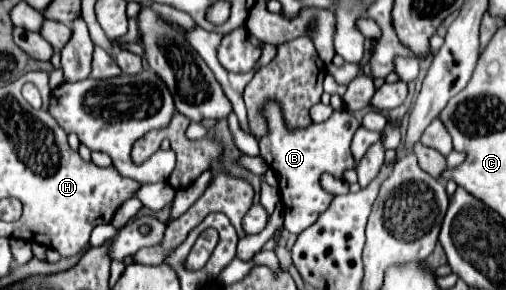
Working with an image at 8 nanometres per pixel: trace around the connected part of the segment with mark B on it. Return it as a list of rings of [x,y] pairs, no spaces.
[[[270,104],[266,108],[266,116],[272,132],[266,138],[260,138],[260,156],[266,164],[280,174],[280,198],[284,204],[284,228],[292,234],[300,234],[310,224],[318,220],[318,216],[330,206],[332,194],[326,192],[320,184],[322,174],[332,174],[334,178],[342,178],[346,170],[356,168],[356,160],[350,150],[352,136],[360,122],[348,110],[334,112],[330,120],[312,124],[304,130],[288,130],[282,120],[282,112],[278,104]]]

